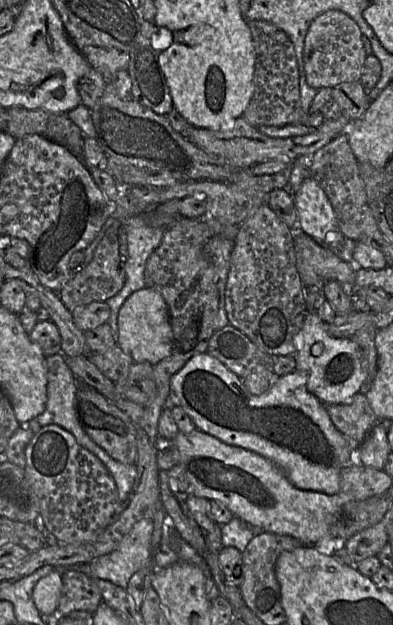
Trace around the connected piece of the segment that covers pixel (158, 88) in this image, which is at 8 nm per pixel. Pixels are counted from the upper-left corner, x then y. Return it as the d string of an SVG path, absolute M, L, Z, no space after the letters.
M141 17L140 33L135 47L130 52L127 67L132 82L133 99L160 115L167 115L173 109L172 96L159 63L160 52L167 49L171 43L168 29L158 27L154 22L145 21Z

